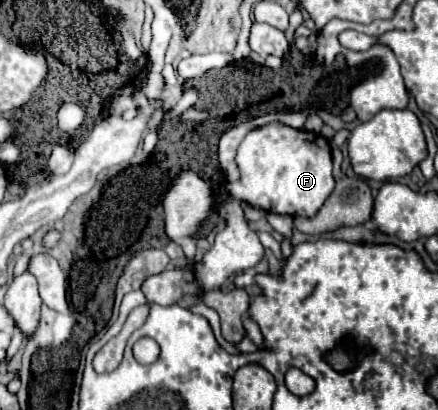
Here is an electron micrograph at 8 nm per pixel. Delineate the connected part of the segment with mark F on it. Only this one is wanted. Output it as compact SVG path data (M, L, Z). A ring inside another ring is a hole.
M268 123L250 131L238 147L240 179L228 185L230 195L268 213L314 217L334 189L328 141L312 131L298 131L284 123Z

